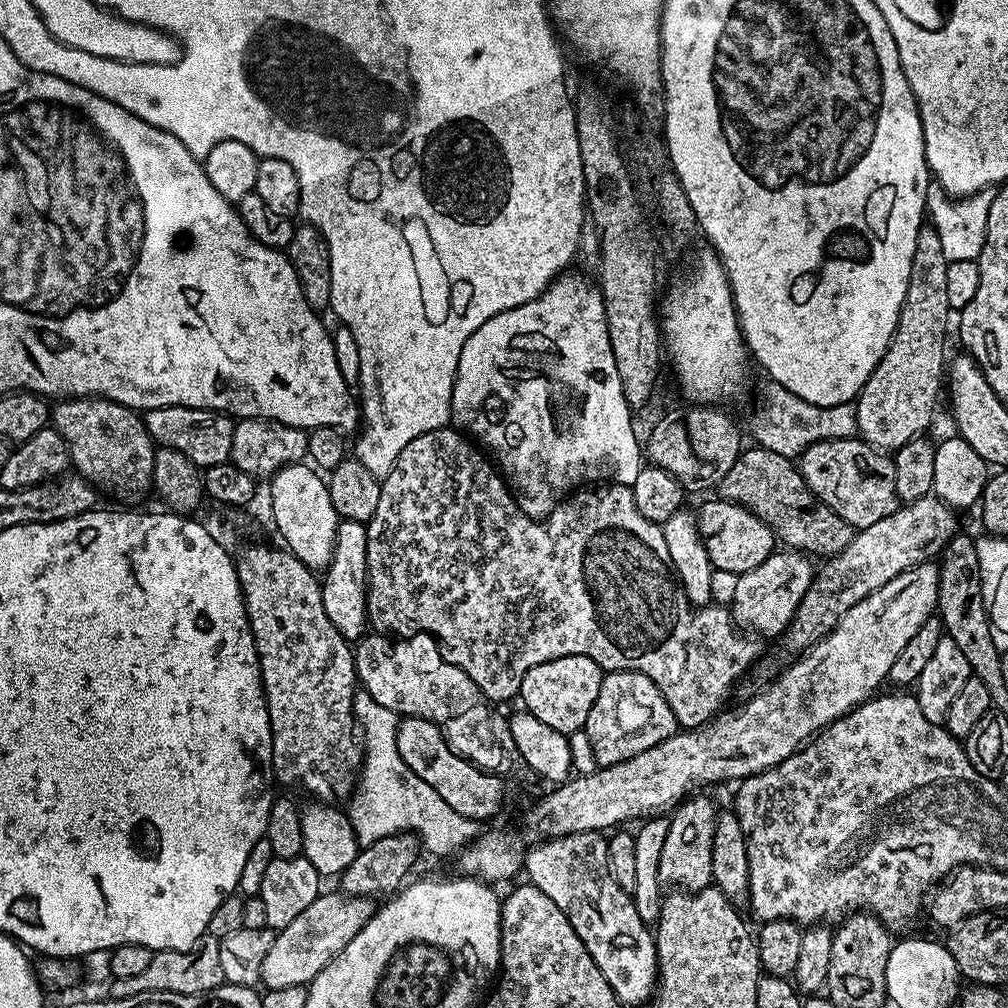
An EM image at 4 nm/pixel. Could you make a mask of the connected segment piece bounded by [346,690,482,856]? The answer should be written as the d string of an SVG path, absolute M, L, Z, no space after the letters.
M363 690L356 693L354 711L362 733L364 763L347 805L346 815L352 823L352 835L357 845L365 846L387 835L407 832L418 837L425 853L448 856L451 852L459 853L481 835L482 828L477 821L450 810L450 805L439 796L438 790L434 790L434 786L426 786L426 782L422 782L422 778L418 778L418 774L414 774L414 770L402 762L396 737L400 725L397 713L374 702L374 698Z

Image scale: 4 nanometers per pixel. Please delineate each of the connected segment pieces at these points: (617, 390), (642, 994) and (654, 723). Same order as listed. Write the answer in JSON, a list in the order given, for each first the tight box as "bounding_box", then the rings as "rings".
[{"bounding_box":[451,275,636,520],"rings":[[[568,275],[557,276],[537,300],[531,300],[522,306],[514,306],[514,310],[506,310],[502,314],[494,314],[494,318],[482,322],[482,326],[478,326],[478,330],[474,330],[474,334],[466,338],[466,346],[462,346],[452,387],[451,423],[473,441],[483,445],[487,455],[491,457],[500,475],[503,476],[505,484],[508,485],[508,491],[515,496],[516,504],[531,520],[544,519],[562,503],[565,497],[575,493],[581,486],[619,481],[621,479],[620,440],[632,440],[636,436],[635,430],[632,429],[632,412],[628,409],[630,400],[622,390],[622,382],[610,346],[604,298],[600,294],[599,287],[592,285],[591,288],[582,277]]]},{"bounding_box":[522,832,658,1005],"rings":[[[575,832],[545,841],[529,852],[527,849],[523,857],[522,868],[525,873],[528,871],[527,879],[566,914],[621,1005],[647,1005],[658,984],[654,932],[638,918],[631,895],[612,877],[607,839],[599,832]]]},{"bounding_box":[583,672,678,766],"rings":[[[610,672],[598,690],[598,698],[594,698],[594,706],[590,706],[583,730],[589,736],[594,758],[603,766],[617,764],[626,758],[634,758],[634,754],[642,754],[642,750],[650,750],[650,746],[676,735],[678,725],[662,690],[658,690],[646,674]]]}]

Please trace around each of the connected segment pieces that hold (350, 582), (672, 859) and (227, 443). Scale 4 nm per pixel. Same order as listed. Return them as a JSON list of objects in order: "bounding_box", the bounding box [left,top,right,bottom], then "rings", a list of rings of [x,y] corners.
[{"bounding_box":[322,520,368,642],"rings":[[[340,520],[336,526],[336,545],[332,551],[332,563],[322,576],[322,606],[326,606],[326,618],[349,642],[365,635],[368,618],[368,567],[366,566],[366,538],[368,529],[362,522]]]},{"bounding_box":[658,795,718,893],"rings":[[[689,795],[675,805],[673,816],[668,820],[662,858],[658,858],[661,885],[676,884],[672,886],[687,893],[700,892],[712,884],[712,831],[716,825],[718,805],[710,797],[700,795]]]},{"bounding_box":[143,406,234,470],"rings":[[[162,406],[150,408],[143,413],[144,425],[152,435],[153,445],[178,450],[186,454],[202,470],[218,466],[218,462],[229,462],[234,442],[233,417],[214,412],[210,408],[187,408],[186,406]]]}]

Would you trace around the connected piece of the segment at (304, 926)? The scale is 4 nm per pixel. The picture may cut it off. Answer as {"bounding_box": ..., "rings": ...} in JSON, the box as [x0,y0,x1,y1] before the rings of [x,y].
{"bounding_box":[260,891,374,989],"rings":[[[325,891],[290,926],[279,929],[276,932],[274,942],[266,953],[266,959],[262,962],[262,974],[260,979],[265,989],[281,988],[282,986],[305,986],[323,968],[329,964],[335,956],[342,954],[346,946],[366,926],[366,922],[372,916],[374,904],[366,896],[350,896],[341,894],[339,891]]]}

